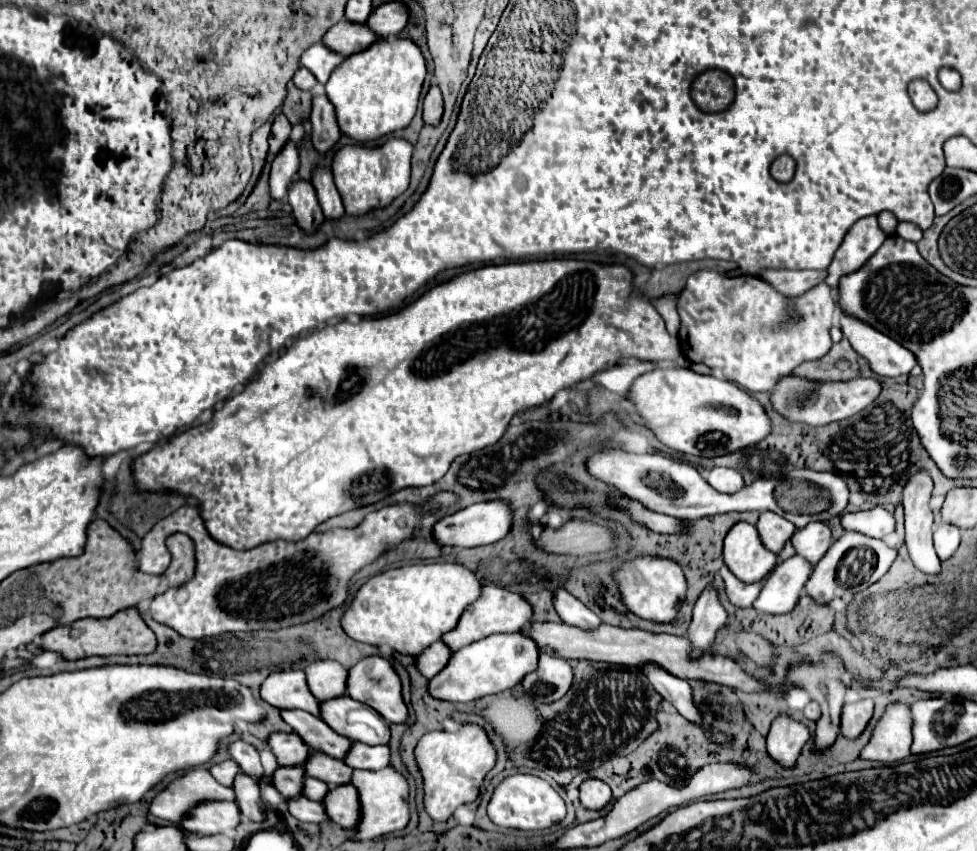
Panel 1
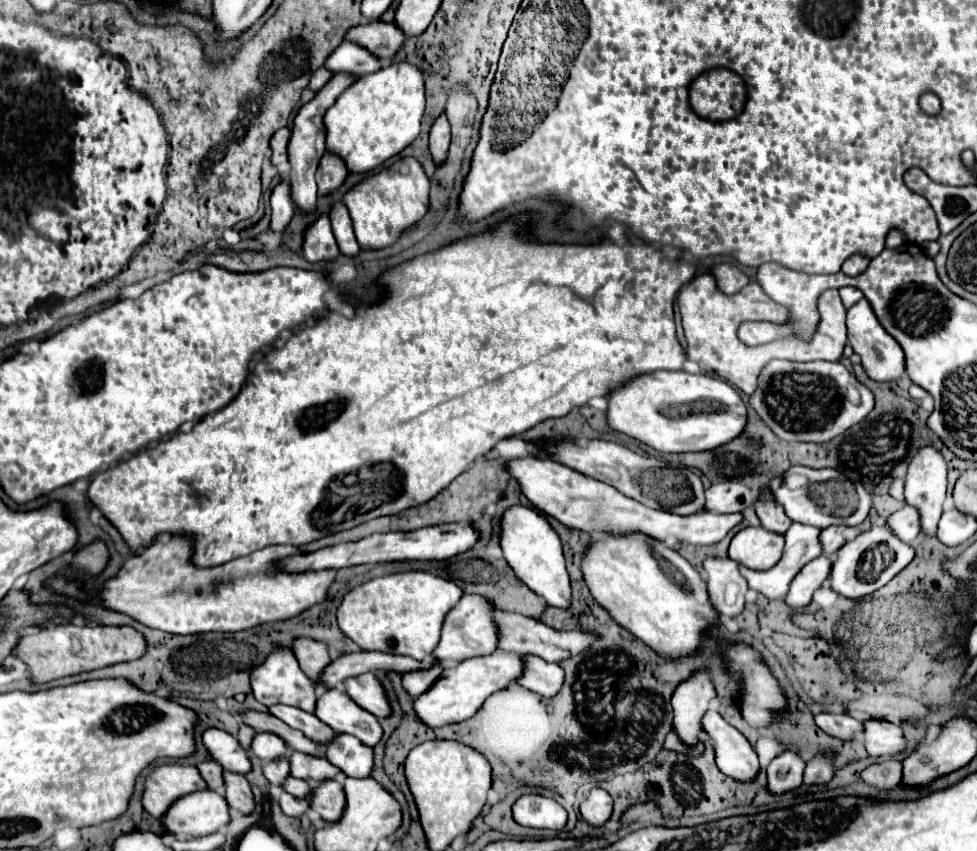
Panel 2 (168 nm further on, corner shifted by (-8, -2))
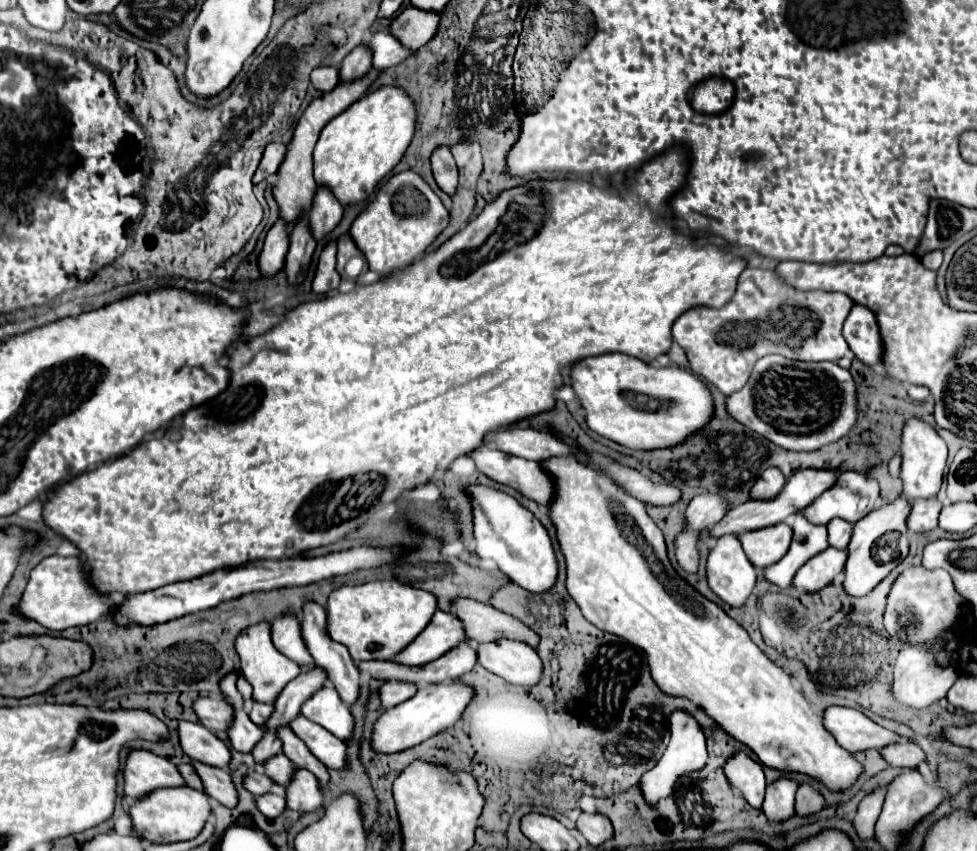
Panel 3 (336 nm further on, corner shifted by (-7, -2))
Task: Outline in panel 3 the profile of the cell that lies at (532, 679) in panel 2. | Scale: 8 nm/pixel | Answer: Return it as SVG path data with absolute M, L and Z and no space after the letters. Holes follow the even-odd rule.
M501 638L497 642L479 644L477 656L483 668L515 686L535 686L543 678L539 654L523 642Z

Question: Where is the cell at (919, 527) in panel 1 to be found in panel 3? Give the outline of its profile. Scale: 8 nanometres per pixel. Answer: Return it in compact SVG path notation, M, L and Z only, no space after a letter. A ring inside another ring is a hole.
M911 418L903 428L903 464L901 464L901 480L903 494L907 498L935 498L943 484L943 470L947 462L947 446L939 438L939 434L925 424L923 420Z

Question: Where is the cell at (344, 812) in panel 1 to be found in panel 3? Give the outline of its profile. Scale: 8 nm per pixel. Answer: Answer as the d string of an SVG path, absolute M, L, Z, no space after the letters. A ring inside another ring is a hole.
M299 768L287 784L287 808L297 812L315 812L325 806L323 788L319 788L319 780L303 768Z

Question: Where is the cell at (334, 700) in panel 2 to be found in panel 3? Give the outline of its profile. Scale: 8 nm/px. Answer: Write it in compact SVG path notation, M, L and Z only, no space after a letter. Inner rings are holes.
M331 684L315 692L311 700L303 704L301 714L311 722L327 728L341 740L349 740L355 732L355 718L349 706L343 704L343 700L339 700L339 694Z

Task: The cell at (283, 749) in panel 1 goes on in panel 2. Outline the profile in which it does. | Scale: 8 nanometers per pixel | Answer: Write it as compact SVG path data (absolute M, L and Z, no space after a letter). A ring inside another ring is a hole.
M256 734L252 738L252 752L260 760L272 760L272 756L288 756L288 746L274 734Z

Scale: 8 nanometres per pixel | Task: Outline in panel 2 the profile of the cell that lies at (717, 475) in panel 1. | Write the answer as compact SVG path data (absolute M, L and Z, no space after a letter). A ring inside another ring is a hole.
M718 482L712 484L706 490L706 512L716 512L716 514L730 514L730 512L742 512L744 508L752 506L754 496L744 484L740 482Z

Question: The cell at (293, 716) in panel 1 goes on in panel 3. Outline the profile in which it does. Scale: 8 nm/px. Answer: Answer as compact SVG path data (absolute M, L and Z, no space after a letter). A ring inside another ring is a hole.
M255 702L249 718L251 718L257 726L261 726L261 724L265 724L265 720L271 718L271 712L273 712L273 706L271 706L271 704L259 704L259 702Z

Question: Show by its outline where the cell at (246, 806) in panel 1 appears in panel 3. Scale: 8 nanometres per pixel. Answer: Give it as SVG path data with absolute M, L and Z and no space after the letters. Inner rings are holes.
M191 762L195 766L195 770L199 772L203 784L205 784L205 792L219 804L227 806L227 808L235 808L239 802L239 794L235 788L235 782L229 774L229 770L221 770L221 768L213 768L201 762Z

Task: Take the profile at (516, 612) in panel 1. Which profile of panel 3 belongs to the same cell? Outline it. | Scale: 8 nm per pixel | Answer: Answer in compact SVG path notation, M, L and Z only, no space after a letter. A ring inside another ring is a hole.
M437 610L429 626L419 634L419 640L411 642L403 652L399 652L399 656L395 656L395 660L407 666L421 666L433 662L435 658L441 658L459 644L471 644L477 648L475 642L467 640L463 622L459 622L455 614Z

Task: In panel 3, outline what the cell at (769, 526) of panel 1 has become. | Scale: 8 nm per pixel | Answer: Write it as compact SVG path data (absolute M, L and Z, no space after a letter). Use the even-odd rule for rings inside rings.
M769 468L759 476L755 486L751 488L751 498L755 498L755 500L773 500L783 490L783 484L785 484L783 474L777 468Z

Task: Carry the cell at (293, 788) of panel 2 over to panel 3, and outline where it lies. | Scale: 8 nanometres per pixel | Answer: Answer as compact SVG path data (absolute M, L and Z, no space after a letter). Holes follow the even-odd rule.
M255 770L255 772L249 772L249 774L247 774L245 788L247 788L249 792L257 794L257 796L267 794L267 792L283 792L283 794L285 794L285 788L279 790L279 786L273 784L273 780L271 780L267 774L263 774L261 770Z

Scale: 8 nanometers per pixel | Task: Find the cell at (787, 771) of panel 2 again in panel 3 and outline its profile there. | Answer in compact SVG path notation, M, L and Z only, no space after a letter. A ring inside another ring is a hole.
M779 778L773 784L767 784L763 812L769 820L785 820L795 812L795 792L797 782L793 778Z

